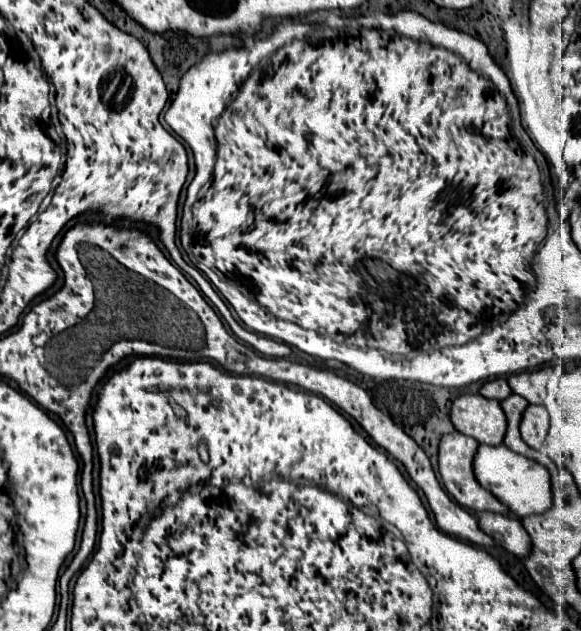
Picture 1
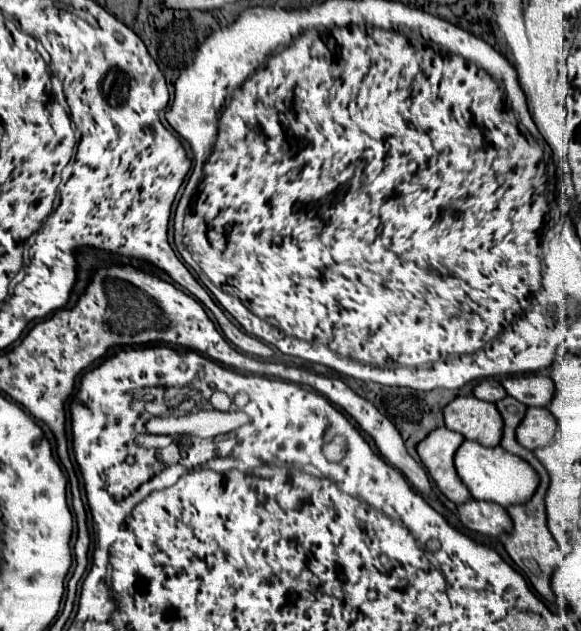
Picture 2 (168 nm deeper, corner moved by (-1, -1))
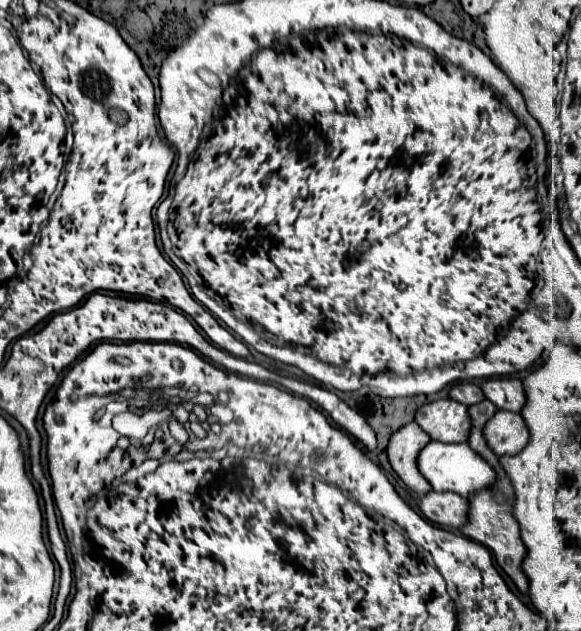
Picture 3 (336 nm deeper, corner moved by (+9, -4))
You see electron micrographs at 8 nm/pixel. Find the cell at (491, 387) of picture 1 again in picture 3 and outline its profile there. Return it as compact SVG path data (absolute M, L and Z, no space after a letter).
M460 382L460 384L452 386L450 398L456 400L456 402L460 402L460 404L472 406L472 404L482 402L482 400L484 400L484 394L480 392L480 386L478 386L478 384L472 384L472 382Z

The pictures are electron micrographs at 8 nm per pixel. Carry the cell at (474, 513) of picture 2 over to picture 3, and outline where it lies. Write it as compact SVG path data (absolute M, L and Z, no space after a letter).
M426 492L418 498L418 508L424 518L448 528L460 528L468 514L468 502L454 492Z

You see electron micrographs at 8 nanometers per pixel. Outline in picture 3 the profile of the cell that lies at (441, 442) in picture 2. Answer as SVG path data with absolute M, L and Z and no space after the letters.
M408 422L402 428L398 428L388 442L386 454L388 454L388 462L394 468L394 472L402 478L402 482L418 492L430 492L430 484L422 478L422 474L416 468L416 458L418 452L430 442L430 436L416 424L416 422Z

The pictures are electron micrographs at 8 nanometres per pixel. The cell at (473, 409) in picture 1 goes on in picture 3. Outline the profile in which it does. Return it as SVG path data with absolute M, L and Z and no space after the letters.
M434 400L416 410L416 424L438 442L466 442L470 434L468 408L456 400Z

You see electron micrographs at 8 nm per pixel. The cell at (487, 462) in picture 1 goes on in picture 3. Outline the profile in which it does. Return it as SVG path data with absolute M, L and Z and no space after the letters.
M430 440L430 444L426 444L420 450L416 466L420 468L420 474L428 480L428 484L432 484L436 492L456 492L460 496L468 496L474 490L488 488L492 480L496 480L496 474L488 466L488 462L476 456L476 452L468 448L468 444L444 444Z

